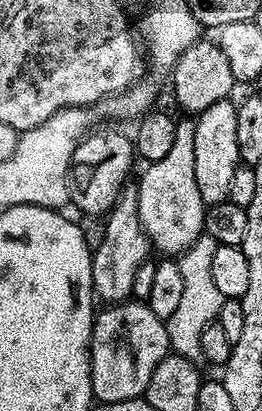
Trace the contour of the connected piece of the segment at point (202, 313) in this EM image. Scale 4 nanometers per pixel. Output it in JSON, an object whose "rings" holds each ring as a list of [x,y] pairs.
{"rings":[[[205,234],[179,257],[178,263],[182,270],[182,299],[178,310],[174,310],[174,314],[170,314],[170,318],[166,321],[171,351],[175,355],[185,356],[193,362],[198,360],[200,347],[204,344],[204,331],[211,324],[213,327],[217,323],[226,299],[220,293],[220,287],[212,273],[216,245],[215,238]]]}

